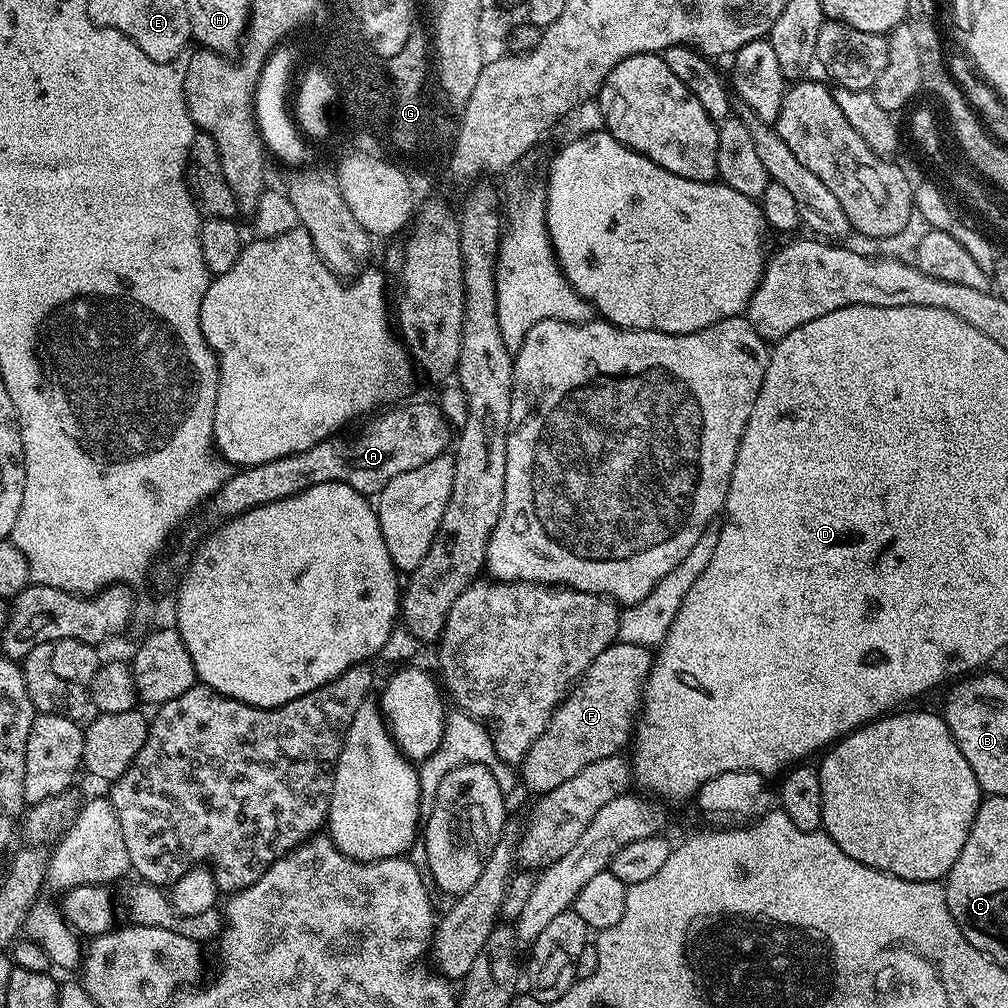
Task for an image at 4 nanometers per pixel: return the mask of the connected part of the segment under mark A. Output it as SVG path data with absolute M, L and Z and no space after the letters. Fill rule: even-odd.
M435 403L432 404L408 404L405 408L396 408L393 412L388 412L385 416L380 416L377 420L372 420L368 425L365 426L364 429L361 430L360 433L357 434L353 440L340 440L341 438L329 438L323 440L322 442L318 442L314 446L310 446L310 450L302 450L298 454L290 454L286 458L274 458L274 462L264 462L262 464L255 464L253 468L241 467L239 470L233 471L231 475L229 475L228 480L225 482L223 486L214 493L211 498L206 501L206 509L208 508L208 516L212 520L216 520L215 522L223 522L226 520L231 520L233 516L237 516L238 514L242 514L246 510L250 510L251 508L257 508L258 506L262 506L263 504L269 504L270 502L278 502L282 498L290 498L294 494L298 494L302 490L306 490L310 486L314 486L315 484L321 484L322 482L330 482L331 480L340 480L343 484L348 484L354 490L358 490L363 494L363 496L367 496L369 498L375 497L379 494L385 486L388 485L389 480L393 480L394 478L398 478L398 474L406 474L406 470L418 470L418 466L422 466L422 462L430 462L430 458L434 458L435 456L443 456L445 455L447 446L450 444L450 436L448 440L448 428L450 429L449 421L445 420L444 415L440 412L439 407Z

